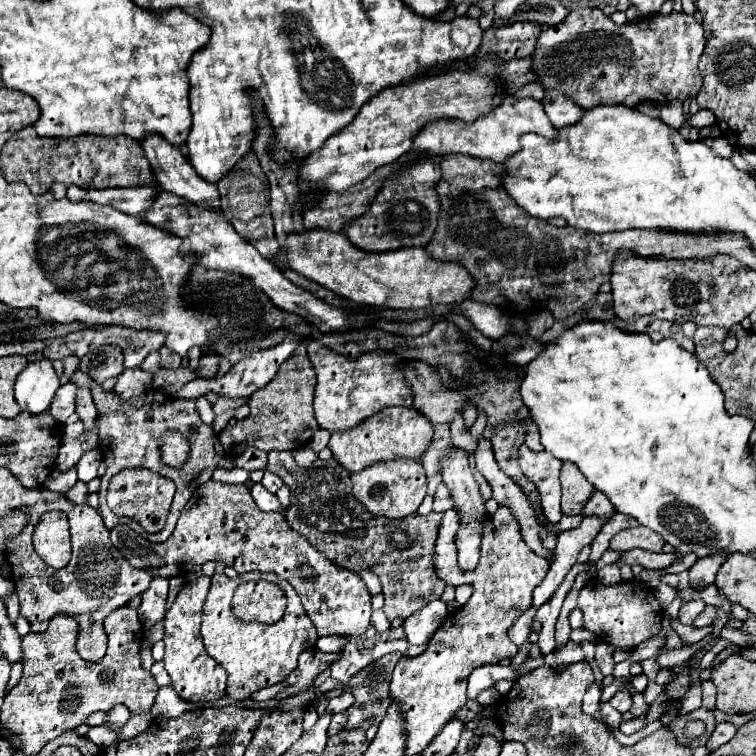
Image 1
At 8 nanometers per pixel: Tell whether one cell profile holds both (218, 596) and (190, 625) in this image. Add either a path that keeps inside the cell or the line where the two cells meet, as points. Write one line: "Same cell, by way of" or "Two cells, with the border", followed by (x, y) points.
Two cells, with the border (211, 578), (210, 591), (207, 593), (206, 601), (202, 608), (201, 637), (206, 652), (226, 671), (227, 688), (225, 694)

